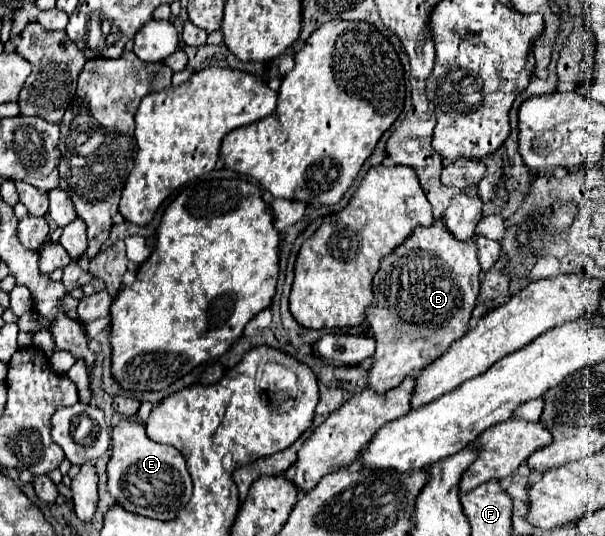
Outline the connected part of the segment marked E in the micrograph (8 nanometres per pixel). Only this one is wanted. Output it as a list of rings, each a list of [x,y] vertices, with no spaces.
[[[120,420],[112,430],[112,454],[108,460],[108,492],[128,512],[156,518],[174,520],[186,508],[192,496],[192,480],[186,470],[184,456],[166,444],[156,444],[146,436],[144,424]]]

